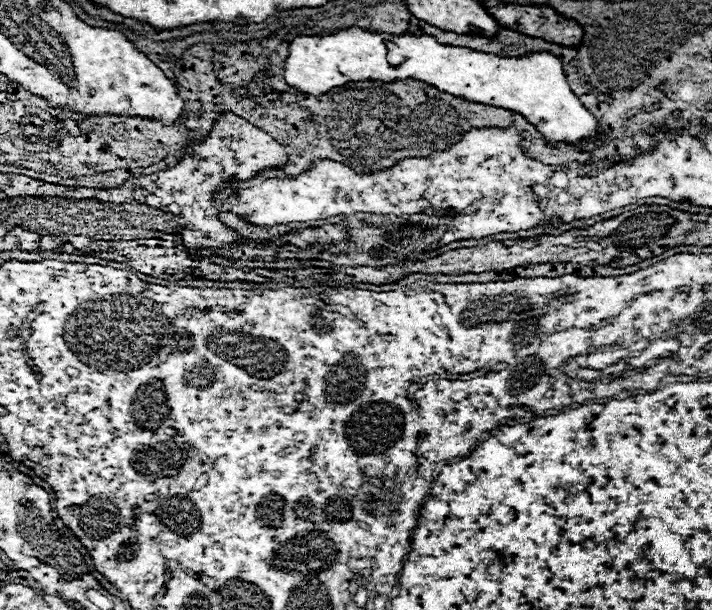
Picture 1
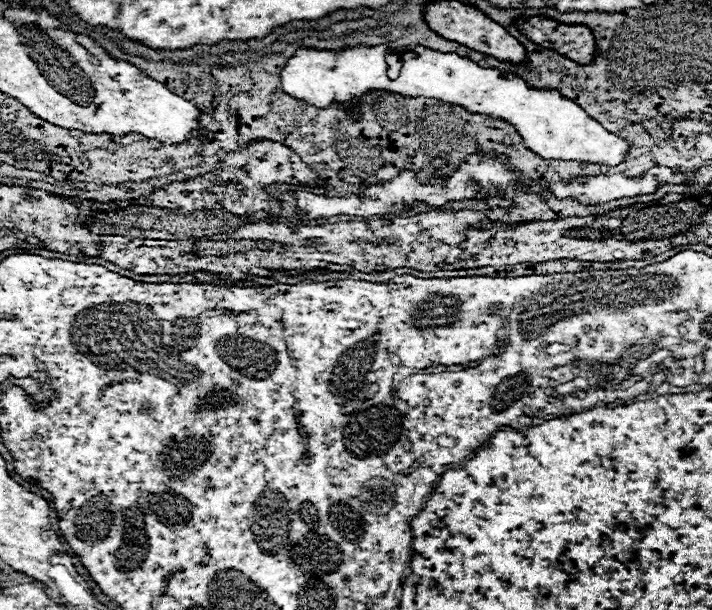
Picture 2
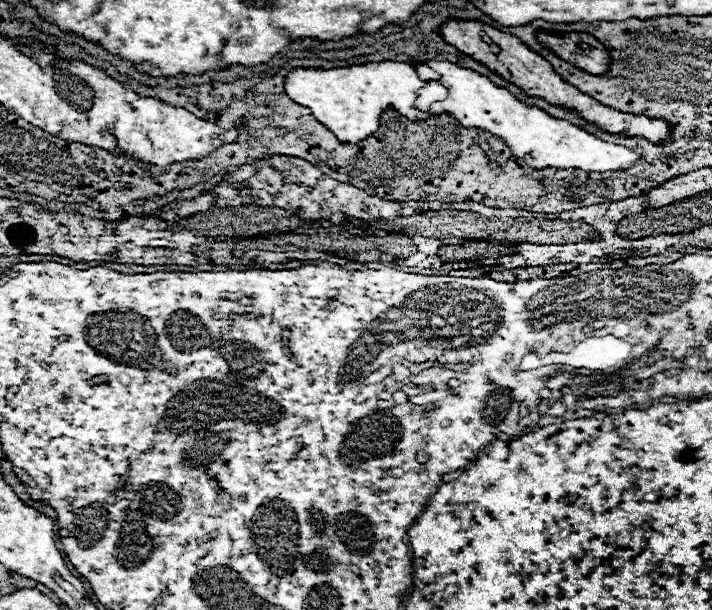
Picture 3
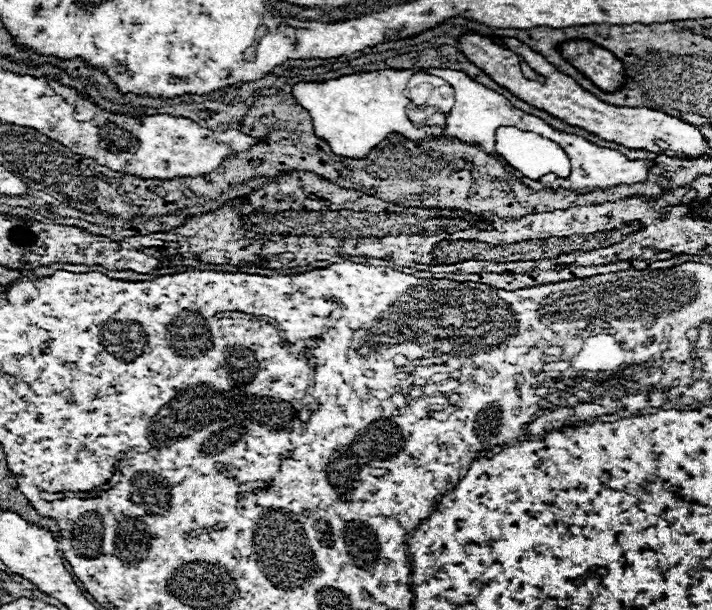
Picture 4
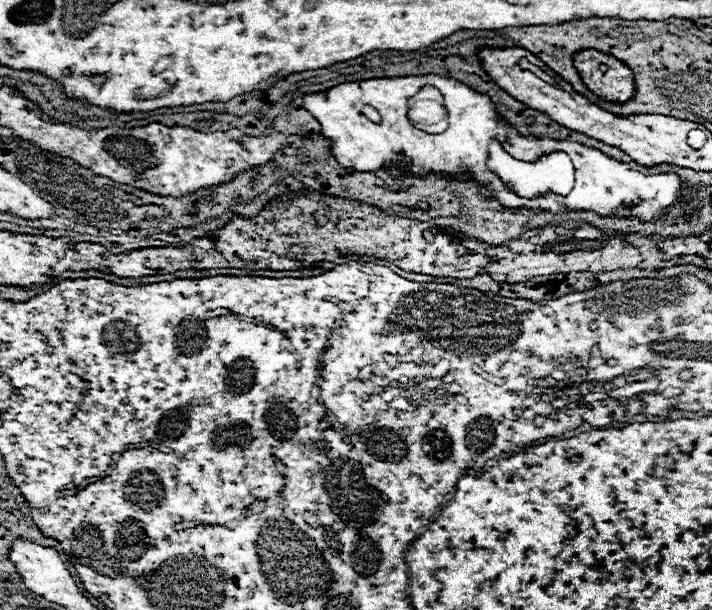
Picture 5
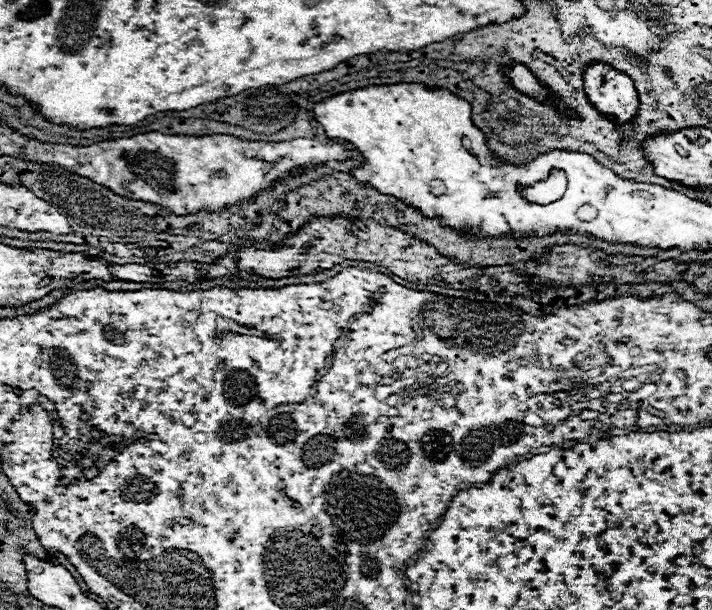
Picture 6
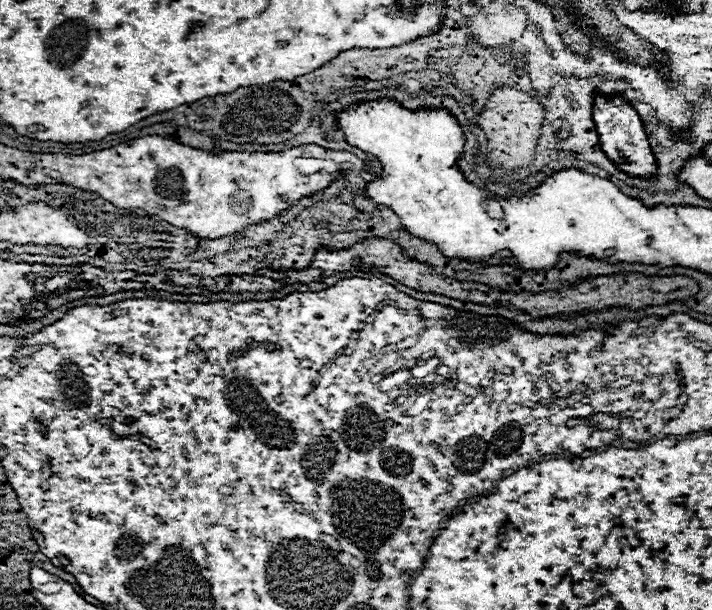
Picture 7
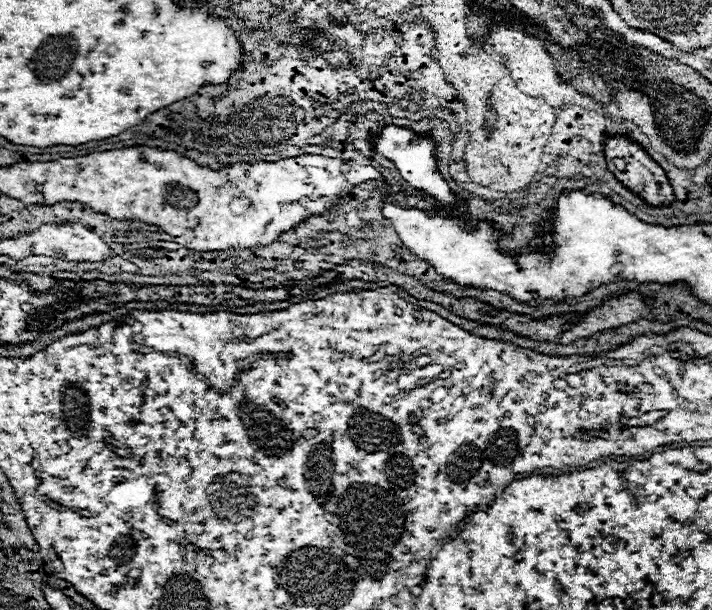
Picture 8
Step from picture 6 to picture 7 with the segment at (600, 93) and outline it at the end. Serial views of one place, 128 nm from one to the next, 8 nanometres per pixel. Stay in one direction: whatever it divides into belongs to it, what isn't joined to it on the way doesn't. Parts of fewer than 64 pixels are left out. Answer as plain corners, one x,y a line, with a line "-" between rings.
618,94
610,96
610,98
596,96
594,106
592,106
592,118
594,118
596,130
600,134
602,150
622,172
626,172
630,176
640,176
640,178
650,178
656,172
656,160
652,156
642,120
626,98
618,96

